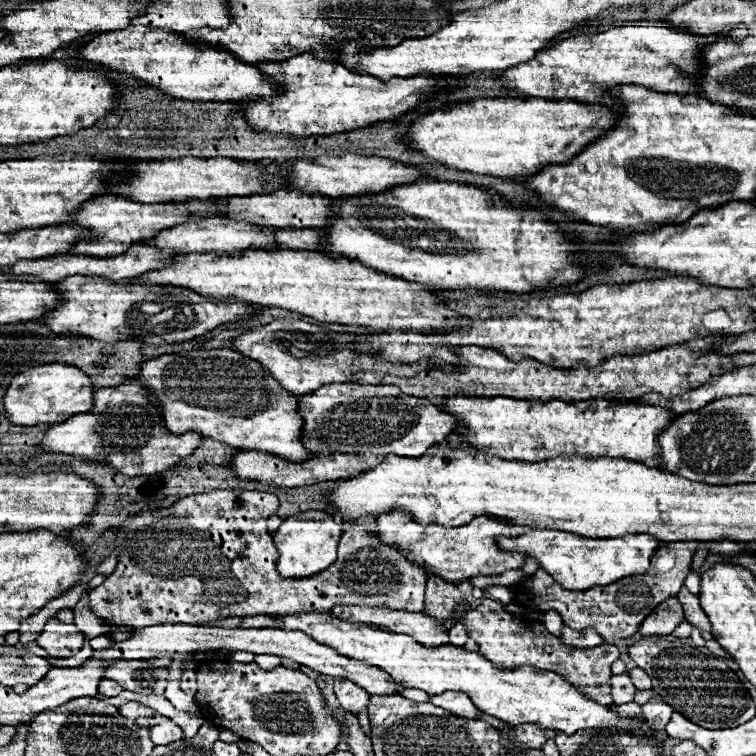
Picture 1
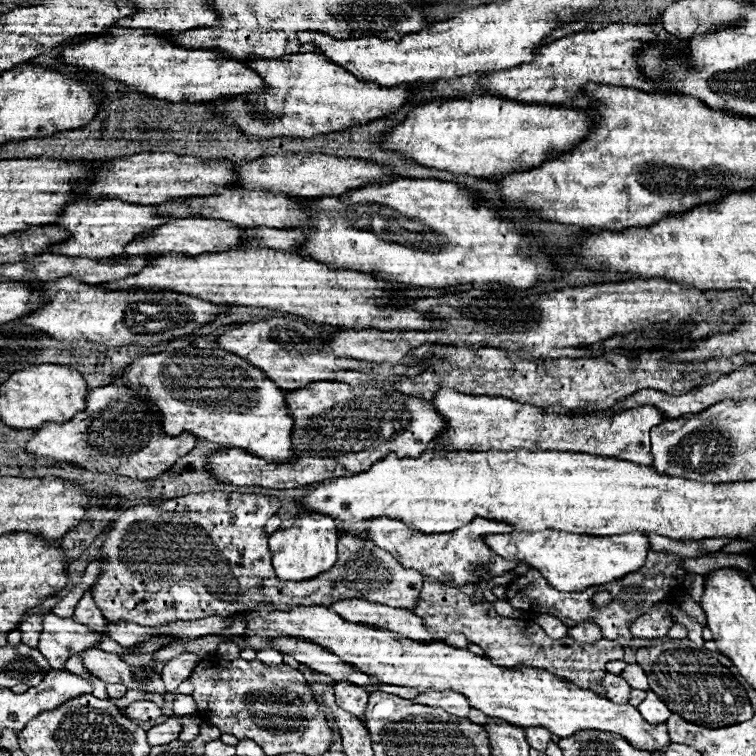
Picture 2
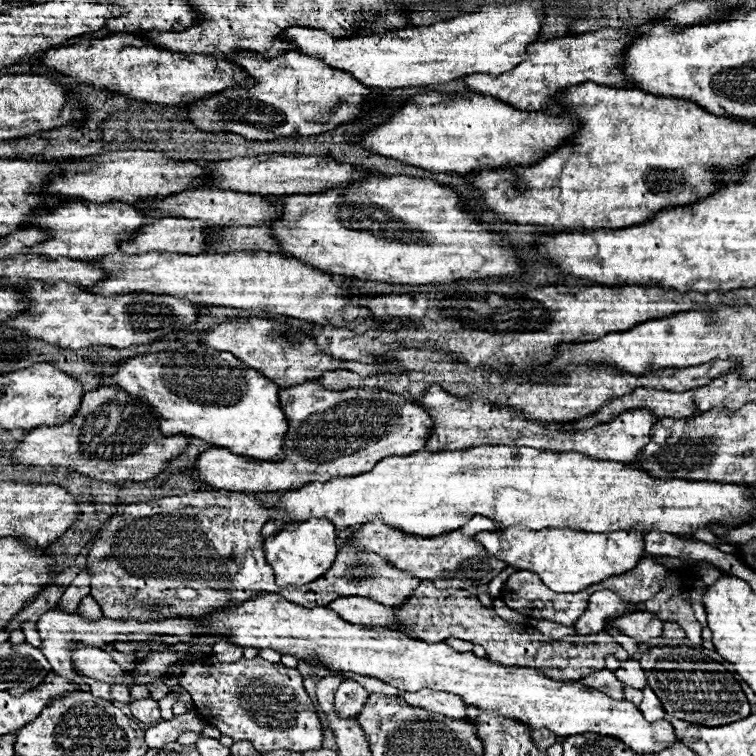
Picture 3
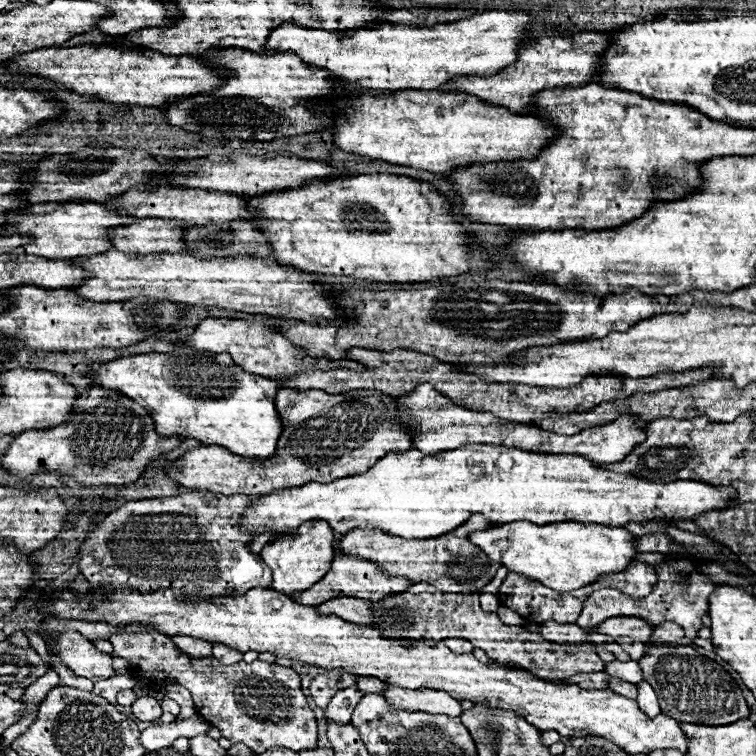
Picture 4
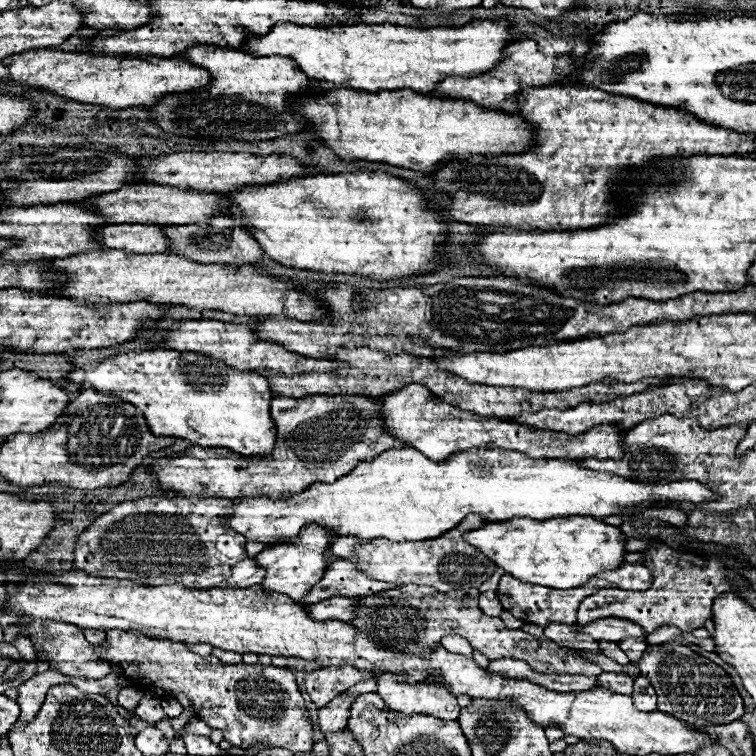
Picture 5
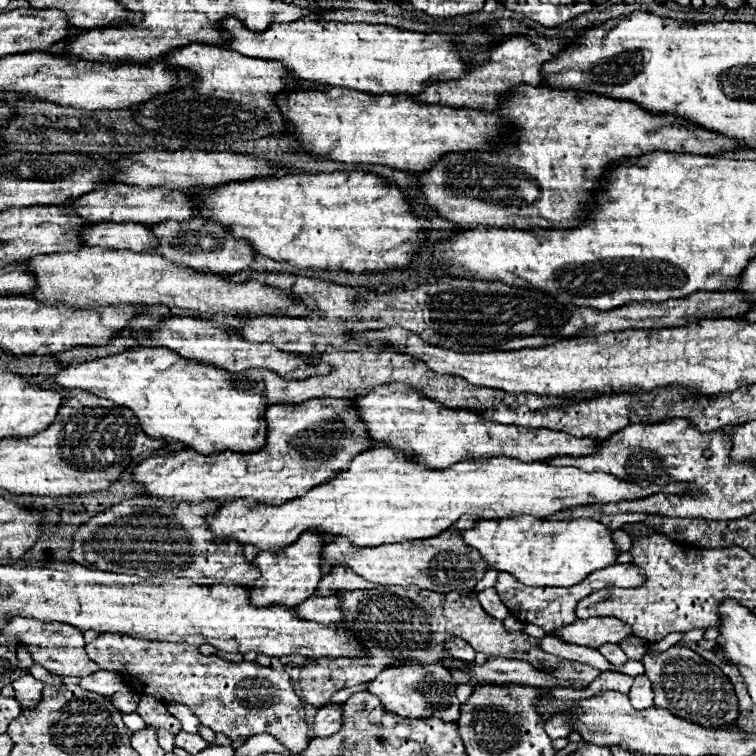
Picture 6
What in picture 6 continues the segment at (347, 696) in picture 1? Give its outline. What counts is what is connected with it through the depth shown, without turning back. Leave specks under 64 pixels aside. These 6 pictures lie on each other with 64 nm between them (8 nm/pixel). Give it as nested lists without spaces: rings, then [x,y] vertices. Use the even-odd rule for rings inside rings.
[[[326,704],[318,708],[316,720],[314,720],[314,738],[326,738],[332,736],[342,728],[342,704]]]

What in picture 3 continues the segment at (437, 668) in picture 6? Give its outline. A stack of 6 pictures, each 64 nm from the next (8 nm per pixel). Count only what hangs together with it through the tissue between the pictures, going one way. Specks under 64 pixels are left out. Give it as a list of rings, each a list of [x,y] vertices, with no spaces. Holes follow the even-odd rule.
[[[424,688],[420,692],[406,692],[402,696],[410,706],[426,708],[430,712],[442,712],[444,716],[462,720],[466,718],[466,704],[460,696],[454,696],[450,692],[434,692],[430,688]]]

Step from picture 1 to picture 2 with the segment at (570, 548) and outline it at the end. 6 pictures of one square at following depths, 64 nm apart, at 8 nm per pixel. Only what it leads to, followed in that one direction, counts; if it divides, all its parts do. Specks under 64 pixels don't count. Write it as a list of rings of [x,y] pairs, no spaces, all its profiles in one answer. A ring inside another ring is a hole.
[[[538,530],[538,532],[512,532],[486,536],[486,544],[500,556],[526,562],[546,576],[548,584],[562,592],[584,592],[588,586],[606,584],[628,572],[638,572],[650,552],[650,540],[642,532],[620,534],[620,536],[586,536],[570,534],[560,530]]]

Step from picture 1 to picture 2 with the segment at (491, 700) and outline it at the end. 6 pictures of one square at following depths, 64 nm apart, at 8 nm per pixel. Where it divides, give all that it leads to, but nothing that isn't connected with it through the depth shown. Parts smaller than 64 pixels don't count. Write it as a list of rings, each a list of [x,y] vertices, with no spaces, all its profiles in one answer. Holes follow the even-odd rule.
[[[310,606],[294,608],[288,612],[260,608],[252,612],[236,614],[234,618],[246,618],[246,630],[278,630],[302,640],[314,642],[326,650],[332,650],[346,664],[360,668],[362,672],[374,674],[382,684],[428,690],[454,690],[468,698],[472,708],[482,710],[488,716],[506,720],[514,726],[542,726],[552,734],[566,738],[578,730],[602,730],[616,732],[630,740],[636,748],[658,752],[670,744],[666,724],[648,724],[640,712],[630,704],[614,704],[590,690],[584,690],[560,676],[554,676],[538,668],[502,668],[492,664],[488,658],[472,654],[466,648],[454,648],[444,642],[424,644],[404,638],[396,632],[354,624],[342,620],[332,608]]]

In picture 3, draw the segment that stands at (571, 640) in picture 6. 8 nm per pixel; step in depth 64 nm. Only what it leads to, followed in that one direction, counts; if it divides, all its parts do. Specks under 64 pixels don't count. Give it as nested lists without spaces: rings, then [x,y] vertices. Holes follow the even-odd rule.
[[[634,612],[630,616],[624,616],[624,618],[618,618],[616,622],[616,628],[634,638],[636,642],[646,642],[650,638],[658,638],[662,636],[662,630],[664,630],[664,620],[654,620],[652,612]]]

